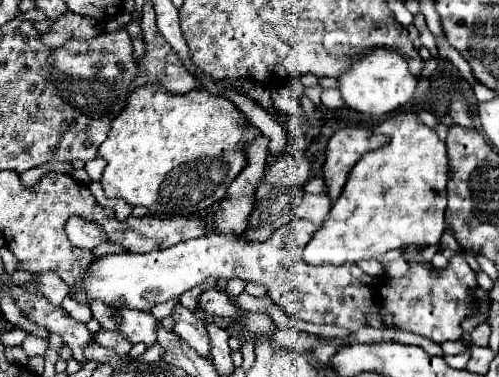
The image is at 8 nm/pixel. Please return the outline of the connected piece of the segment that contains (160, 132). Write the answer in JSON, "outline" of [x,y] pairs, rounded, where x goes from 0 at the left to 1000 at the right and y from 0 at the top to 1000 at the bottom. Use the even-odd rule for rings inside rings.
{"outline":[[[317,223],[285,228],[261,249],[248,292],[224,318],[216,366],[196,393],[196,414],[216,430],[200,488],[216,525],[248,525],[261,546],[293,546],[301,562],[325,573],[393,573],[449,525],[457,488],[493,435],[481,382],[509,361],[517,361],[517,350],[493,334],[489,308],[453,255],[421,249],[409,233],[357,255],[333,244]]]}

